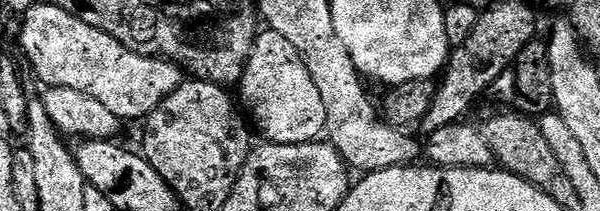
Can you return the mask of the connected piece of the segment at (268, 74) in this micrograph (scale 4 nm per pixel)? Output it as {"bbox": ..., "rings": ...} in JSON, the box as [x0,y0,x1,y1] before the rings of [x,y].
{"bbox":[238,28,327,145],"rings":[[[266,28],[255,37],[254,48],[246,61],[246,67],[243,68],[238,90],[240,90],[238,98],[243,109],[257,119],[256,126],[264,133],[263,139],[267,143],[278,145],[315,143],[326,131],[327,114],[324,102],[321,101],[320,90],[317,89],[316,82],[313,81],[312,74],[308,72],[303,56],[296,50],[296,46],[276,31]]]}

